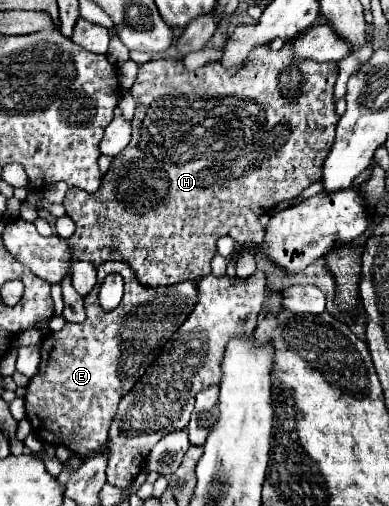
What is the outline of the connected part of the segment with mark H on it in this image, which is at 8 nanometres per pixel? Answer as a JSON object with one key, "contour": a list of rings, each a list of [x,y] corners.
{"contour":[[[288,38],[280,50],[272,50],[272,48],[268,48],[268,46],[254,48],[254,50],[250,52],[250,56],[244,60],[244,66],[242,66],[242,68],[228,68],[228,70],[226,70],[226,68],[222,68],[218,62],[214,62],[214,64],[208,64],[208,66],[204,66],[204,68],[198,68],[198,70],[192,70],[192,72],[190,72],[190,70],[184,68],[180,56],[176,56],[176,58],[158,58],[158,60],[140,64],[136,82],[134,82],[132,88],[130,88],[130,92],[132,92],[132,96],[134,96],[134,100],[136,100],[136,114],[134,114],[134,118],[132,118],[132,140],[130,140],[128,148],[124,148],[124,152],[120,152],[120,156],[114,158],[112,166],[110,166],[110,170],[104,174],[102,186],[100,186],[100,190],[98,190],[96,194],[88,194],[88,192],[84,192],[84,190],[70,188],[70,190],[66,192],[64,202],[62,202],[62,206],[66,208],[66,214],[76,222],[76,232],[74,232],[72,238],[68,238],[68,244],[72,246],[72,252],[74,252],[74,260],[84,260],[84,262],[90,262],[90,264],[94,264],[94,266],[100,266],[102,262],[108,262],[108,258],[112,258],[112,260],[122,260],[122,262],[130,264],[130,268],[134,270],[134,274],[136,274],[136,278],[138,278],[140,284],[154,288],[154,286],[178,284],[178,282],[182,282],[182,280],[200,280],[200,278],[208,276],[208,274],[210,274],[210,260],[212,260],[212,256],[214,256],[214,252],[216,252],[216,240],[218,240],[220,236],[232,236],[238,244],[240,244],[240,242],[248,242],[248,240],[258,242],[260,238],[264,238],[264,228],[260,228],[260,222],[258,222],[260,216],[266,214],[266,212],[270,212],[278,202],[294,198],[294,196],[300,194],[304,188],[308,188],[310,184],[314,184],[314,182],[318,182],[318,180],[322,178],[322,164],[324,164],[324,158],[328,156],[328,152],[330,152],[330,148],[332,148],[334,130],[336,130],[336,124],[338,124],[338,120],[340,120],[340,116],[336,114],[336,102],[334,102],[334,84],[336,84],[336,78],[338,78],[338,64],[336,64],[336,62],[324,62],[324,64],[320,64],[320,62],[314,62],[314,60],[296,56],[296,54],[292,52],[292,38]]]}

